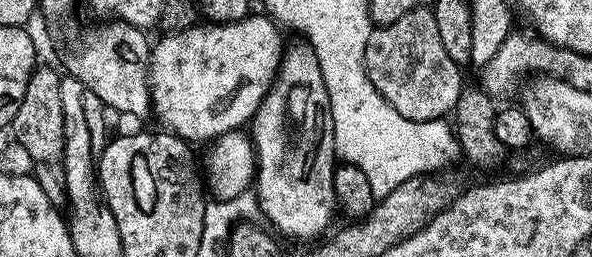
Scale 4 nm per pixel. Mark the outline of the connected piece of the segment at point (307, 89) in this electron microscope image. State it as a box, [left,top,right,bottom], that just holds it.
[252,42,338,241]

